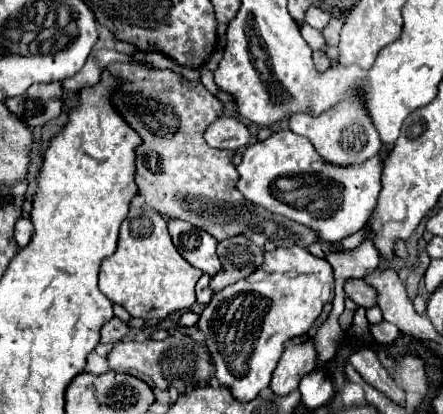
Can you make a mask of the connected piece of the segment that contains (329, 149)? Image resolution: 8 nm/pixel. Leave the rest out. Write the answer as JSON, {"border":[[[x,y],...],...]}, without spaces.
{"border":[[[348,98],[348,102],[334,106],[332,110],[320,114],[318,118],[312,118],[308,114],[296,114],[290,118],[290,130],[296,132],[298,136],[308,138],[316,148],[316,152],[320,154],[320,158],[334,166],[364,164],[366,160],[374,158],[382,148],[376,128],[372,126],[372,122],[368,122],[368,114],[364,114],[364,106],[360,106],[360,98]]]}

